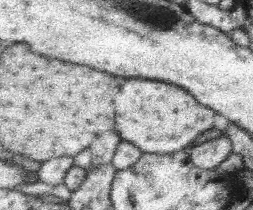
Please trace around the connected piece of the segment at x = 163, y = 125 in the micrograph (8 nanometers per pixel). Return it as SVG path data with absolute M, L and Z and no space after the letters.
M128 79L115 103L119 103L121 137L147 153L189 151L201 135L222 123L215 110L199 103L186 88L155 79Z

